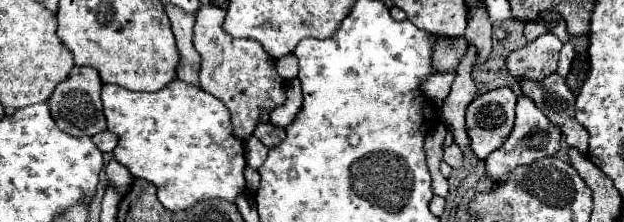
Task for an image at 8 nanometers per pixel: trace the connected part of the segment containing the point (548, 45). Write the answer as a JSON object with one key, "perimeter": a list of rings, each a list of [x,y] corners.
{"perimeter":[[[547,33],[525,47],[513,51],[507,57],[507,69],[517,77],[527,77],[533,81],[541,81],[545,75],[555,73],[557,69],[557,59],[563,43],[559,37]]]}

